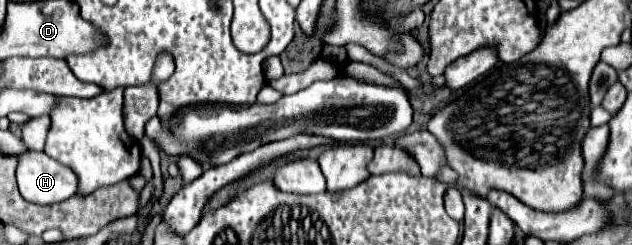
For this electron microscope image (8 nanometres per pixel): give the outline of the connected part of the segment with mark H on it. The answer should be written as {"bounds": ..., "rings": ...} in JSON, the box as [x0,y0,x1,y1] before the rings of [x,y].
{"bounds":[16,151,78,205],"rings":[[[26,151],[18,155],[16,179],[22,197],[38,205],[60,203],[72,197],[78,189],[74,171],[42,151]]]}

